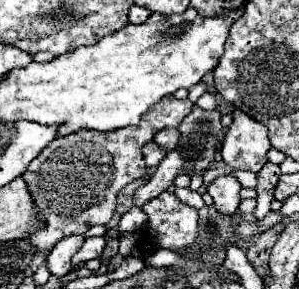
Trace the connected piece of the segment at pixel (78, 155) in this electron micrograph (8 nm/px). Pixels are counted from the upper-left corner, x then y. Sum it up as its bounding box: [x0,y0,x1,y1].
[24,95,192,251]

